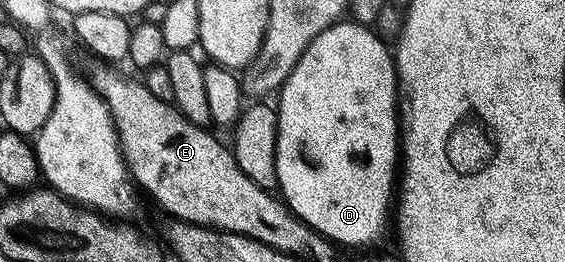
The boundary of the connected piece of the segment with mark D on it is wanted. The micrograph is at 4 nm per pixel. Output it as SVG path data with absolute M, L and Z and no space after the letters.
M340 22L326 28L318 38L301 54L297 66L283 83L277 93L277 192L284 204L307 225L336 245L371 244L383 236L383 231L389 228L389 217L393 212L393 197L397 192L397 173L401 168L401 137L399 135L399 110L397 107L397 77L395 75L395 57L392 49L384 43L382 37L370 27L358 22Z

